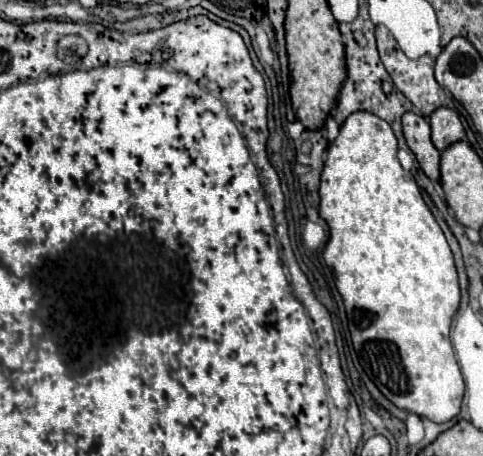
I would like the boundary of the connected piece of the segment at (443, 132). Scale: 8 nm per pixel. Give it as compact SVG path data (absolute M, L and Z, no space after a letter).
M437 108L429 116L429 122L431 122L431 130L433 130L431 138L433 138L433 144L437 150L445 150L449 144L459 142L465 136L463 124L455 110Z

